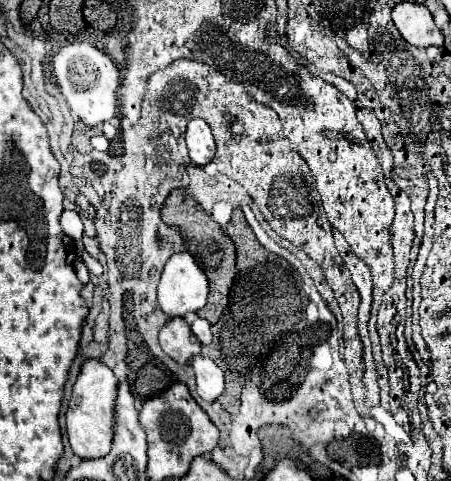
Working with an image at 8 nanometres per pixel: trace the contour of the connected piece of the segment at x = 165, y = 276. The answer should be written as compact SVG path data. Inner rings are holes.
M190 252L174 254L162 272L158 284L158 302L168 318L186 316L206 306L208 278L190 256Z

